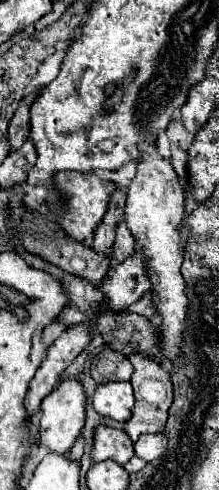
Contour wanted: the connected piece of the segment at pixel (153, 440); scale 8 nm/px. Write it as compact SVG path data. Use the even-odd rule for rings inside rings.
M146 434L146 436L140 436L140 440L134 444L134 450L136 450L136 456L150 462L160 458L166 452L166 444L168 444L166 434Z

